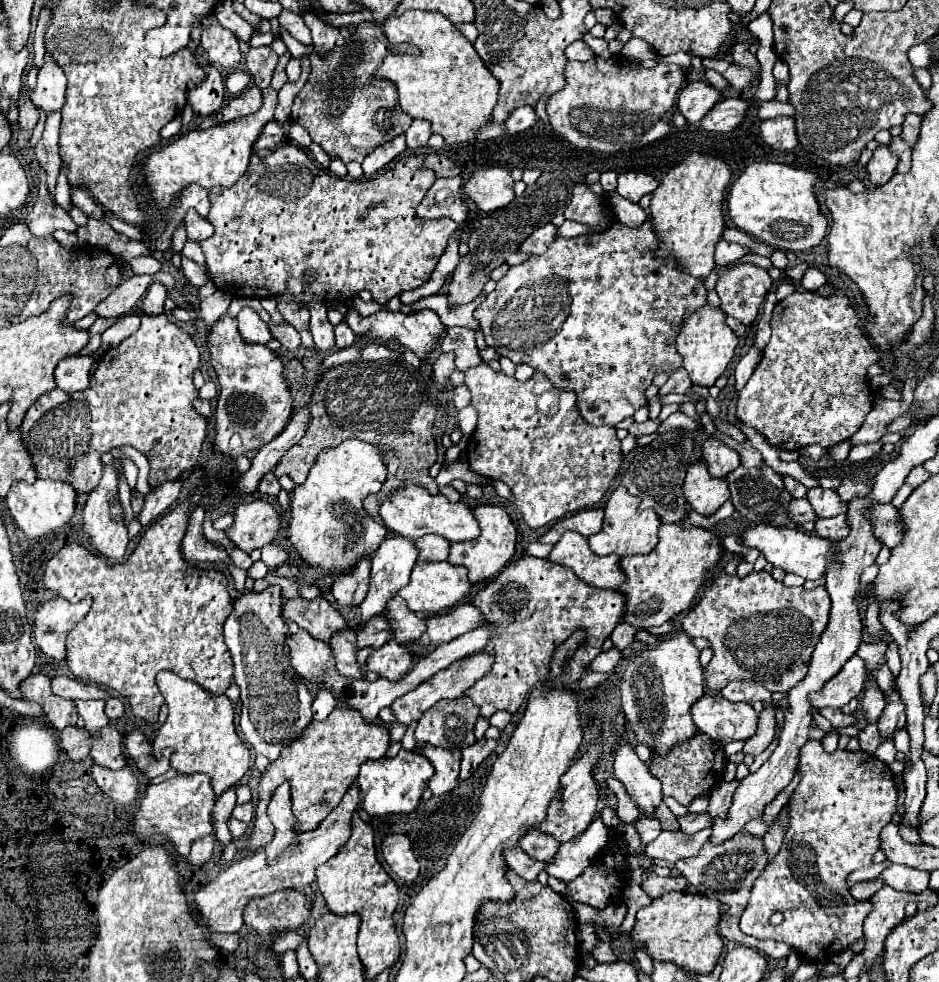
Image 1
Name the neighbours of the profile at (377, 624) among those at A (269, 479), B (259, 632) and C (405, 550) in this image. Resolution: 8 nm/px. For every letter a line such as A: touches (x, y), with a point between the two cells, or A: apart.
A: apart
B: apart
C: touches (370, 618)

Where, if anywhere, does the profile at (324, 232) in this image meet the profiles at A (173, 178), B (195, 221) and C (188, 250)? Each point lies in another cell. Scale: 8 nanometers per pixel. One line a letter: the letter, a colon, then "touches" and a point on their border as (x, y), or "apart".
A: touches (237, 179)
B: touches (212, 227)
C: touches (203, 254)

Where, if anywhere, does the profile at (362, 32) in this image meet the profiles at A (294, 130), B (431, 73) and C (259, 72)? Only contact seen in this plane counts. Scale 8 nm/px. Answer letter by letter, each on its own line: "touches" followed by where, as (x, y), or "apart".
A: touches (304, 129)
B: touches (400, 44)
C: apart

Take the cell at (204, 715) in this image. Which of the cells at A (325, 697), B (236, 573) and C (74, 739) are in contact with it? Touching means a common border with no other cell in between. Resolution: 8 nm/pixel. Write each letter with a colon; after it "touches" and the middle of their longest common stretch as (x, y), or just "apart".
A: apart
B: apart
C: apart

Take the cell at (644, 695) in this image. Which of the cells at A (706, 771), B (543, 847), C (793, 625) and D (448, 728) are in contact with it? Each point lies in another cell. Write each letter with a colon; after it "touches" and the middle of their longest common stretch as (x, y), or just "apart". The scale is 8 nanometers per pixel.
A: touches (674, 745)
B: apart
C: touches (686, 633)
D: apart

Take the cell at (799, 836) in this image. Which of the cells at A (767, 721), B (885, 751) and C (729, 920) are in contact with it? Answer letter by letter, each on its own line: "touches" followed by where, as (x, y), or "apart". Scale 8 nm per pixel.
A: apart
B: touches (880, 760)
C: touches (748, 902)

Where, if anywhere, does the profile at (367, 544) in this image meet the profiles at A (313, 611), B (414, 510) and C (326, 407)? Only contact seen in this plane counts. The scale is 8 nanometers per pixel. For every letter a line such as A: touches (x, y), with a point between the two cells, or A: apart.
A: apart
B: touches (385, 526)
C: touches (367, 495)

